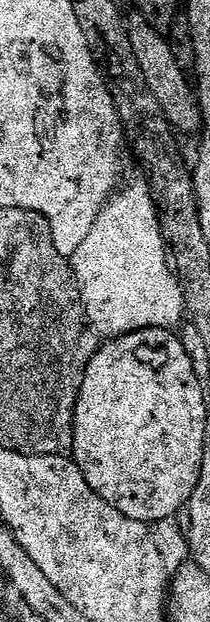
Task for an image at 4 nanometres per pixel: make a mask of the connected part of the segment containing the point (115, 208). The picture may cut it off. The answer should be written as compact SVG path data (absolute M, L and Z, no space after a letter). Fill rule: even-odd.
M144 181L132 183L127 190L119 189L100 212L96 224L92 224L92 232L84 236L80 248L76 248L69 259L80 305L95 335L109 340L137 330L173 331L174 326L181 324L182 318L184 322L182 283L175 271L170 271L166 252L168 245L162 238L151 187Z

